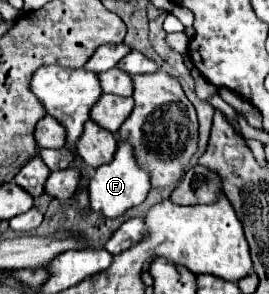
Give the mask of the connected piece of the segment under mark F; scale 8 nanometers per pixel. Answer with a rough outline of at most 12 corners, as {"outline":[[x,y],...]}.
{"outline":[[120,140],[88,182],[90,206],[122,216],[150,192],[150,174]]}

